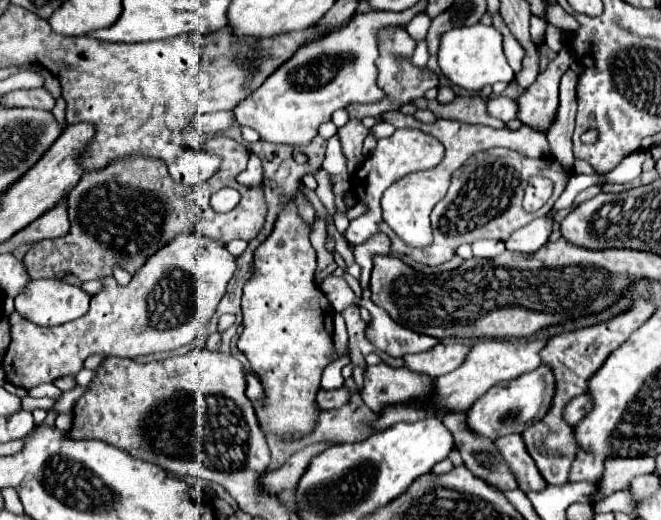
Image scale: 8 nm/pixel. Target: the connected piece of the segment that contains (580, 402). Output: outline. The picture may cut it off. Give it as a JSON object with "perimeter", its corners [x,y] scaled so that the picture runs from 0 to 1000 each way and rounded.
{"perimeter":[[[891,760],[870,763],[867,771],[861,771],[861,787],[855,787],[855,810],[861,810],[861,817],[873,817],[879,810],[879,802],[885,802],[891,794],[894,783],[897,783],[897,775],[894,775]]]}

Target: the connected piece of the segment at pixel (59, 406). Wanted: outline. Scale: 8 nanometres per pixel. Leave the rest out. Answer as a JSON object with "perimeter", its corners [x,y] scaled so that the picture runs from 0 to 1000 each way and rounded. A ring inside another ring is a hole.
{"perimeter":[[[115,742],[104,754],[95,754],[92,763],[89,765],[91,769],[86,769],[82,779],[82,790],[86,796],[101,794],[107,790],[113,775],[132,752],[132,748],[133,744]]]}

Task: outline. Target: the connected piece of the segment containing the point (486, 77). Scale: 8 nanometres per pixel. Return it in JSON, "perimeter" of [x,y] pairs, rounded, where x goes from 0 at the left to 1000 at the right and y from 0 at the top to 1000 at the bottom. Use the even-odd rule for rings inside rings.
{"perimeter":[[[731,44],[713,52],[691,52],[673,63],[664,90],[664,129],[685,163],[703,175],[725,175],[734,163],[746,163],[752,156],[773,160],[779,148],[761,106],[761,67],[746,48],[737,52]]]}

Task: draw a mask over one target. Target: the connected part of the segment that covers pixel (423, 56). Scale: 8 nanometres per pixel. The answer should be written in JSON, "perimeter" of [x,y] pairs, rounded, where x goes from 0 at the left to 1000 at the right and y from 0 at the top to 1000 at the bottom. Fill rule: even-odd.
{"perimeter":[[[634,79],[634,83],[631,83],[631,94],[628,94],[628,106],[625,106],[625,121],[628,121],[631,129],[643,129],[643,125],[646,125],[646,113],[649,113],[646,83],[643,83],[643,79]]]}

